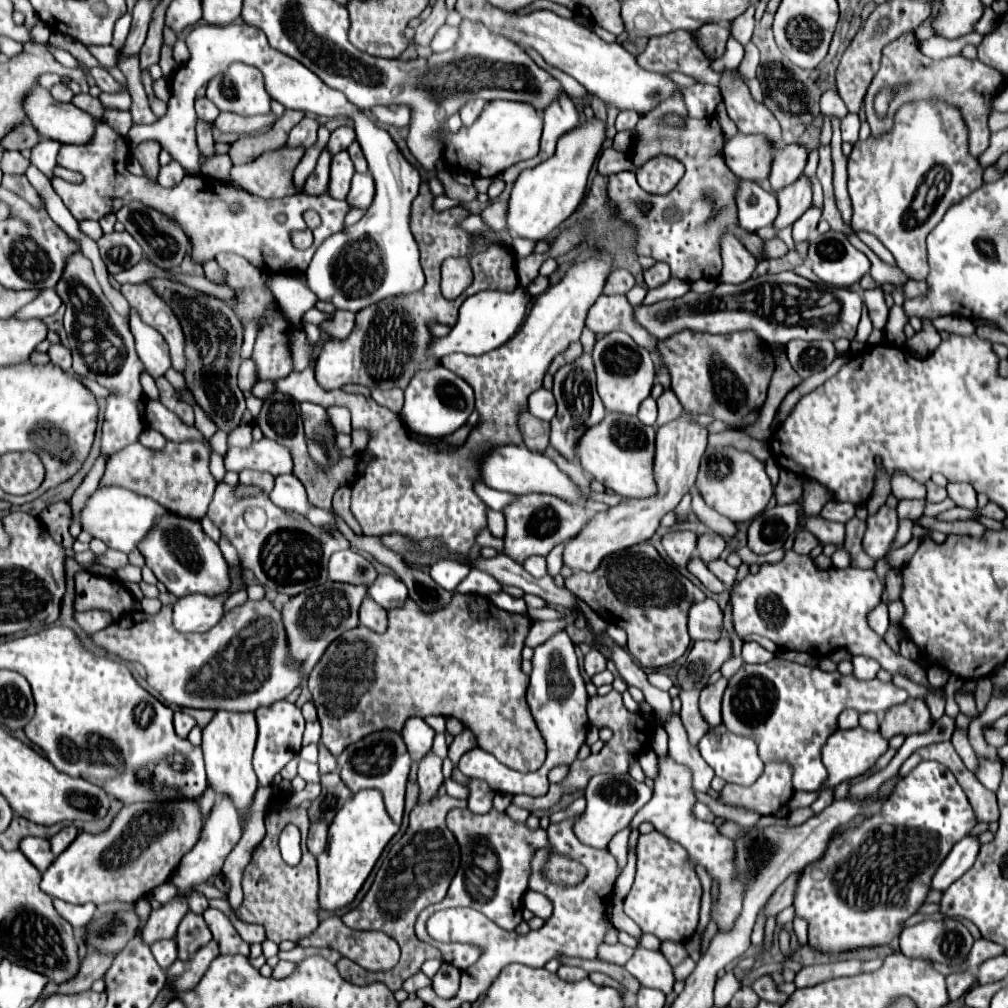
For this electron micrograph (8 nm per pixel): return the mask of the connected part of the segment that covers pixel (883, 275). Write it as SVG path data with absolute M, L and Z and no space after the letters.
M848 234L848 240L856 246L856 248L860 248L862 252L866 252L868 254L868 258L870 258L870 262L872 262L872 268L870 268L870 274L874 276L874 280L878 282L878 284L884 284L884 282L890 282L890 284L894 284L894 286L904 286L910 278L906 276L906 274L902 274L902 270L898 268L898 266L892 266L892 264L886 264L886 262L882 262L866 244L862 244L860 242L860 238L856 236L856 234Z

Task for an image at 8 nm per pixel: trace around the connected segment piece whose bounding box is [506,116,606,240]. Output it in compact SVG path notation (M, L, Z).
M590 118L584 124L576 126L574 130L562 134L558 138L556 154L542 164L524 170L510 196L508 204L508 232L512 236L530 238L530 240L544 240L548 234L558 228L582 202L586 192L586 180L590 174L590 168L602 150L606 138L606 122L600 118Z

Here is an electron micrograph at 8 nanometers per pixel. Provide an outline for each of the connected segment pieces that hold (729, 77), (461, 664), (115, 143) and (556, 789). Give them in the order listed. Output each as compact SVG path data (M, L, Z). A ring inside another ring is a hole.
M724 68L720 72L720 92L726 104L728 116L736 122L742 134L764 134L776 146L782 140L780 124L774 114L764 106L754 102L748 86L742 82L738 70Z
M456 594L450 602L450 606L434 612L434 614L424 614L422 610L418 610L418 606L408 600L402 608L398 610L390 610L388 612L388 630L384 634L376 634L372 632L370 628L366 626L356 626L354 630L348 630L346 634L342 634L342 638L338 638L338 642L334 640L328 648L326 648L326 654L322 654L320 662L314 666L314 670L310 672L308 676L308 688L312 692L312 700L314 700L314 706L318 710L318 720L320 720L320 726L322 726L322 744L334 754L334 756L340 756L346 746L358 742L360 738L372 734L372 732L380 732L380 730L396 730L400 732L404 722L412 716L430 716L430 714L440 714L440 716L454 716L454 718L460 718L462 724L466 724L474 734L476 734L476 740L478 740L478 746L490 754L494 754L498 758L498 762L506 764L508 768L512 770L518 770L518 772L534 772L542 766L544 758L546 758L546 746L542 742L542 736L538 734L538 728L534 726L534 718L530 714L530 708L526 704L526 688L528 688L528 676L522 672L520 664L522 664L522 648L524 648L524 640L530 632L530 618L526 614L510 614L506 610L498 610L498 606L486 598L486 596L480 596L480 594Z
M96 120L94 138L86 144L62 144L58 152L58 166L76 170L84 174L82 184L68 184L62 178L52 178L52 186L70 210L70 214L80 220L100 220L106 214L118 212L118 208L130 202L142 202L170 220L174 220L192 242L192 260L204 264L220 252L242 254L258 270L270 272L304 272L312 260L316 248L332 234L342 230L342 220L348 214L348 206L342 200L334 200L330 194L310 196L296 194L282 200L264 200L244 190L236 190L232 184L214 180L202 174L188 174L184 180L172 188L162 188L158 182L134 176L128 172L126 164L130 158L128 142L116 134L104 120ZM304 210L316 210L322 224L314 228L314 244L300 252L294 250L290 242L292 230L304 230L306 222L302 218Z
M612 690L610 694L606 696L592 696L588 700L588 718L590 718L590 724L592 726L606 726L612 730L612 740L608 742L608 746L604 746L596 756L588 756L586 760L576 760L570 770L568 770L568 776L560 782L560 784L552 784L548 794L546 796L540 796L540 798L532 798L532 796L514 796L512 802L520 808L526 808L530 814L532 812L540 812L540 810L552 810L560 800L562 796L566 794L572 794L576 790L584 790L588 780L596 774L614 774L614 776L622 776L622 774L628 774L628 766L630 766L630 758L634 756L640 756L642 752L650 750L650 746L640 746L646 742L648 734L650 734L650 724L648 720L644 720L640 714L636 712L630 712L626 710L626 706L622 704L622 696Z

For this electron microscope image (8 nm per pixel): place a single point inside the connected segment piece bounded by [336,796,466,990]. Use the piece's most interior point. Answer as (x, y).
(421, 865)

